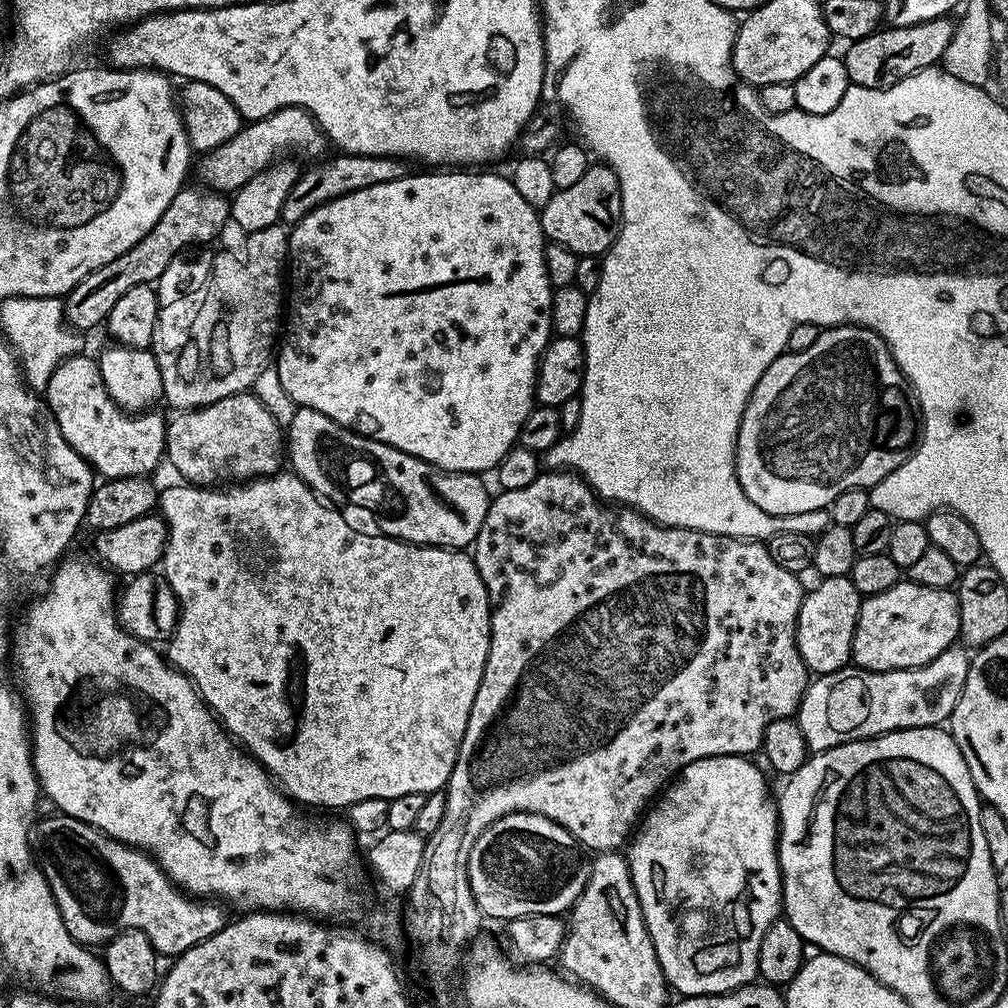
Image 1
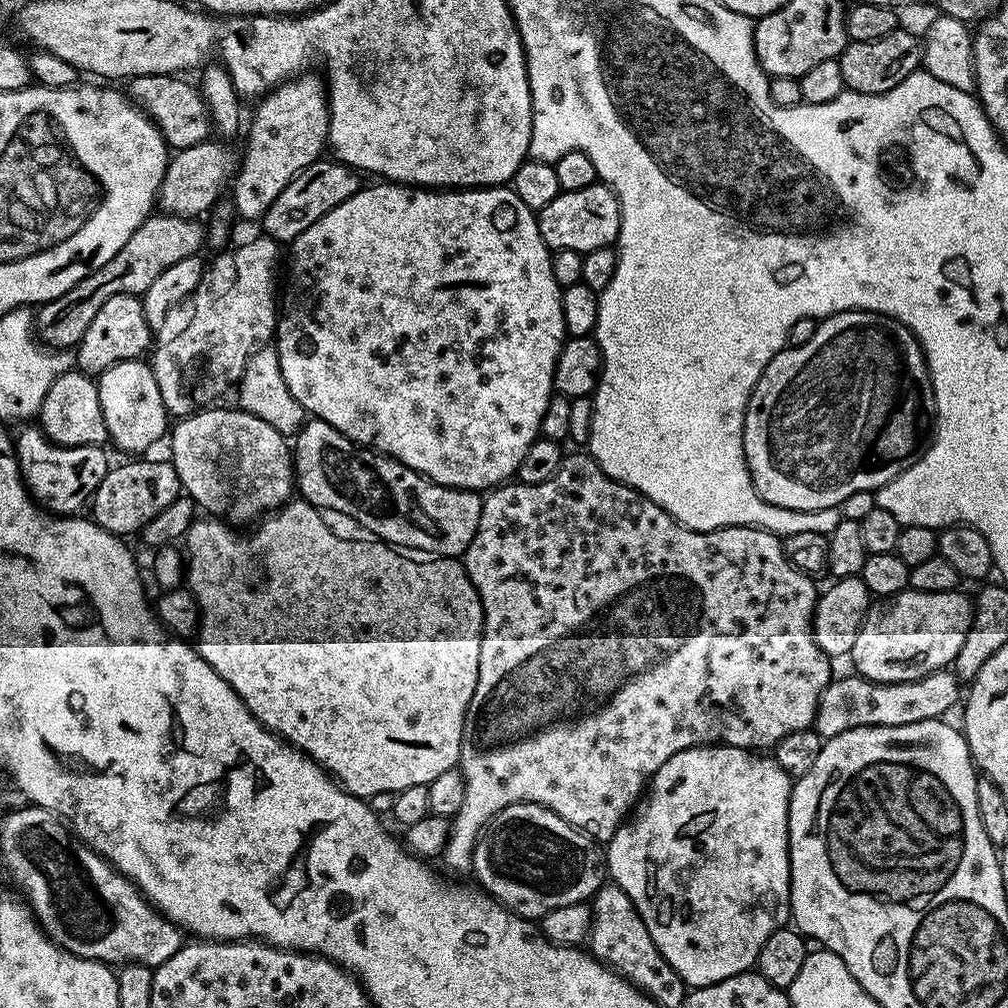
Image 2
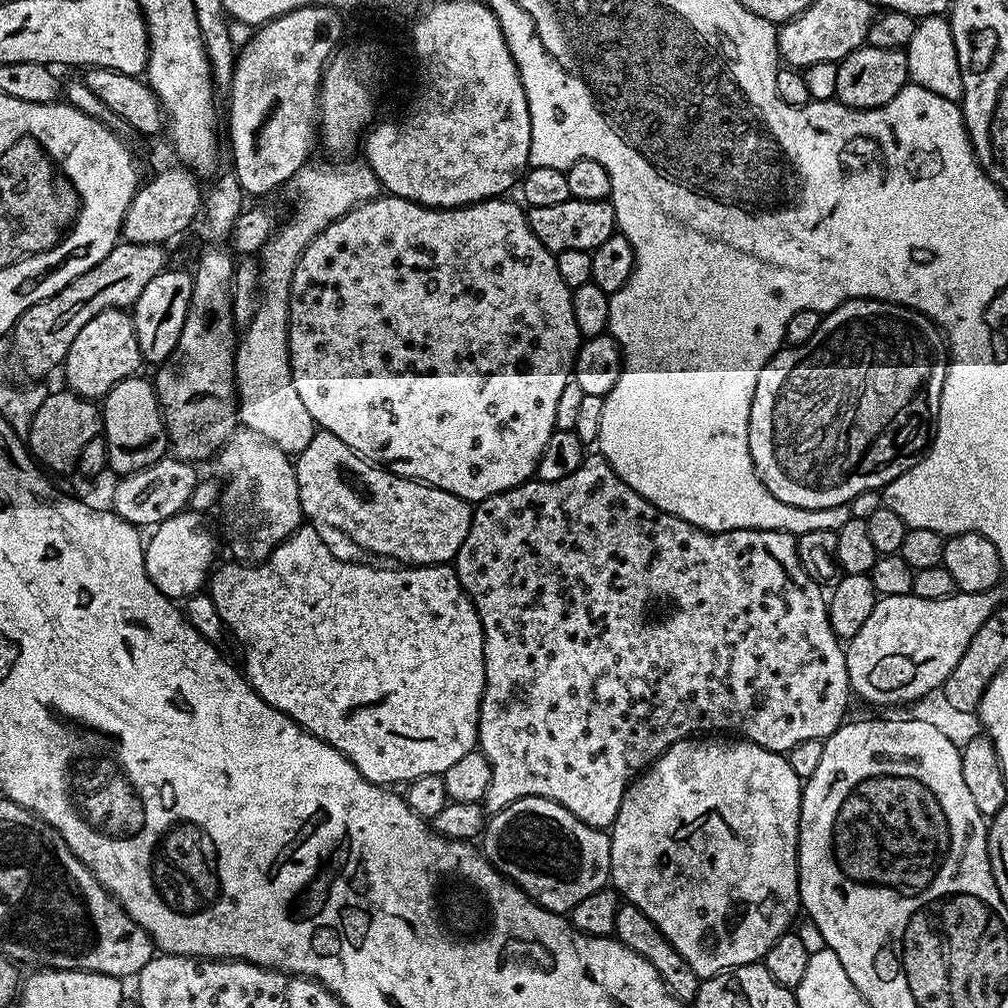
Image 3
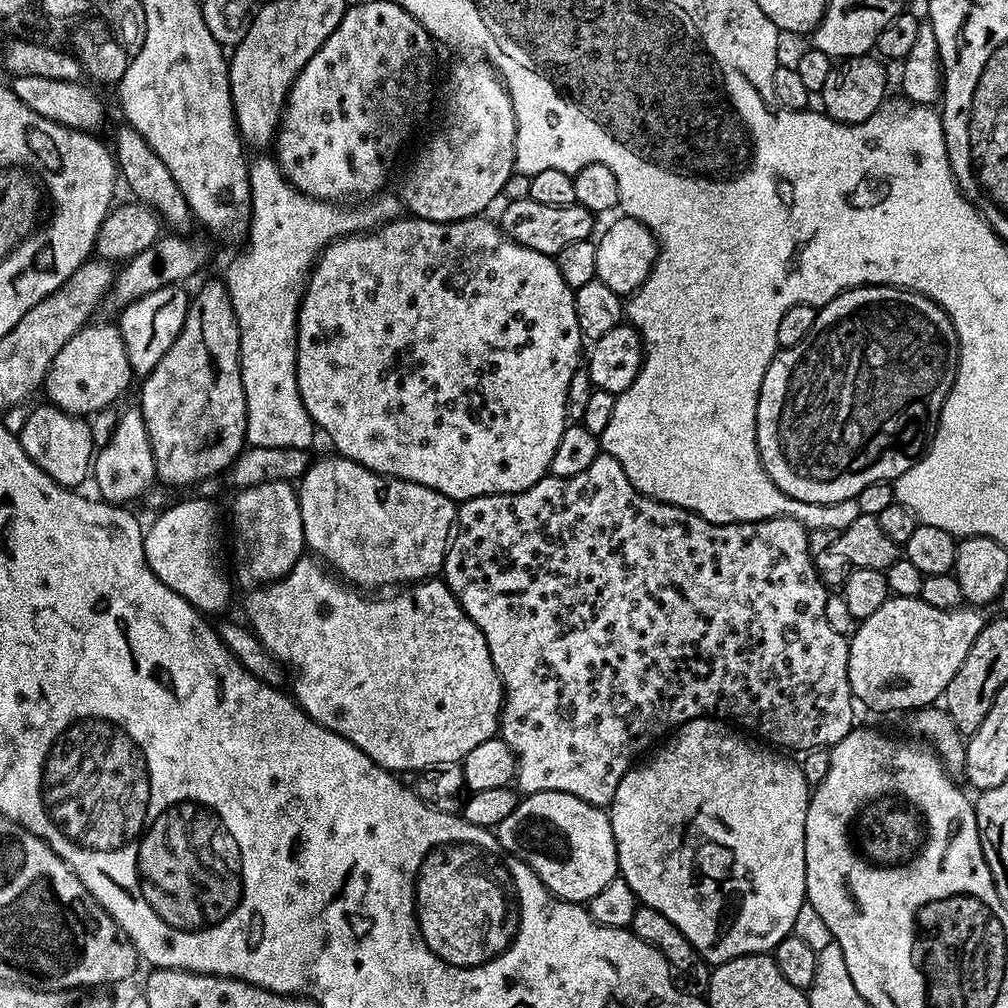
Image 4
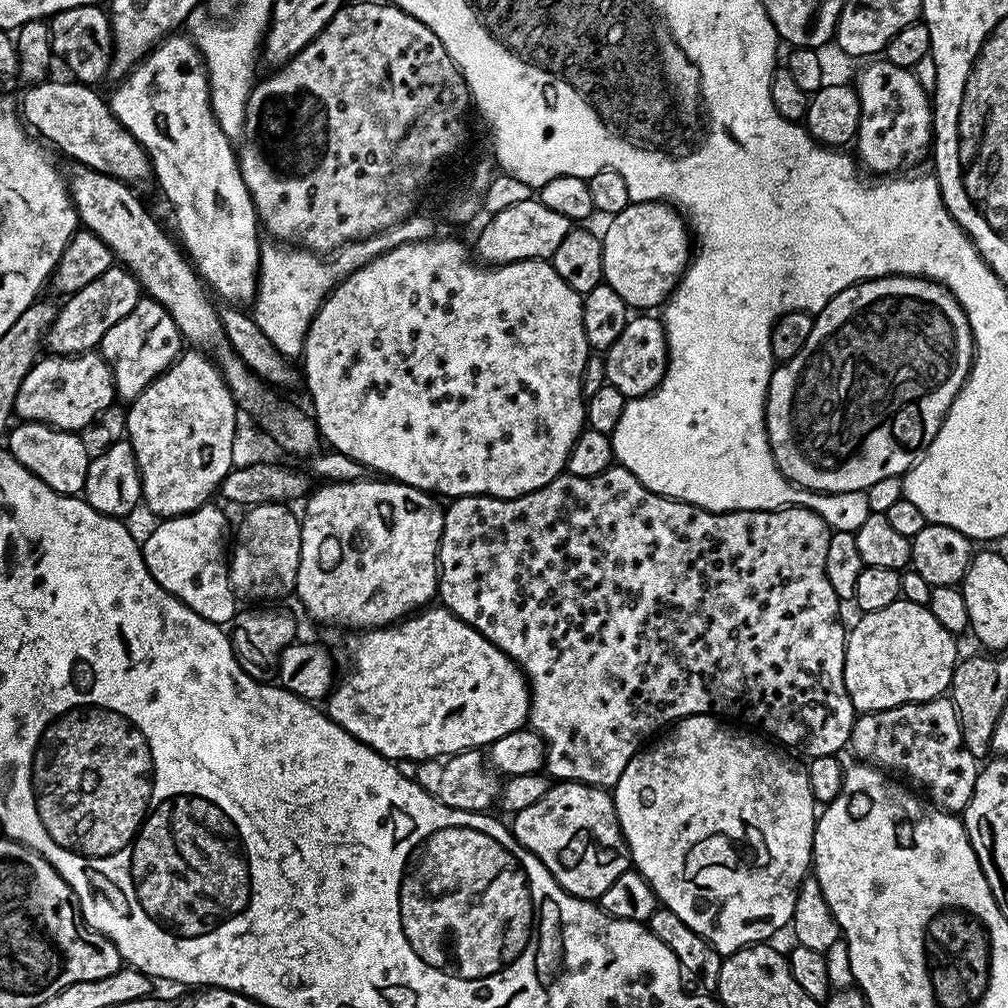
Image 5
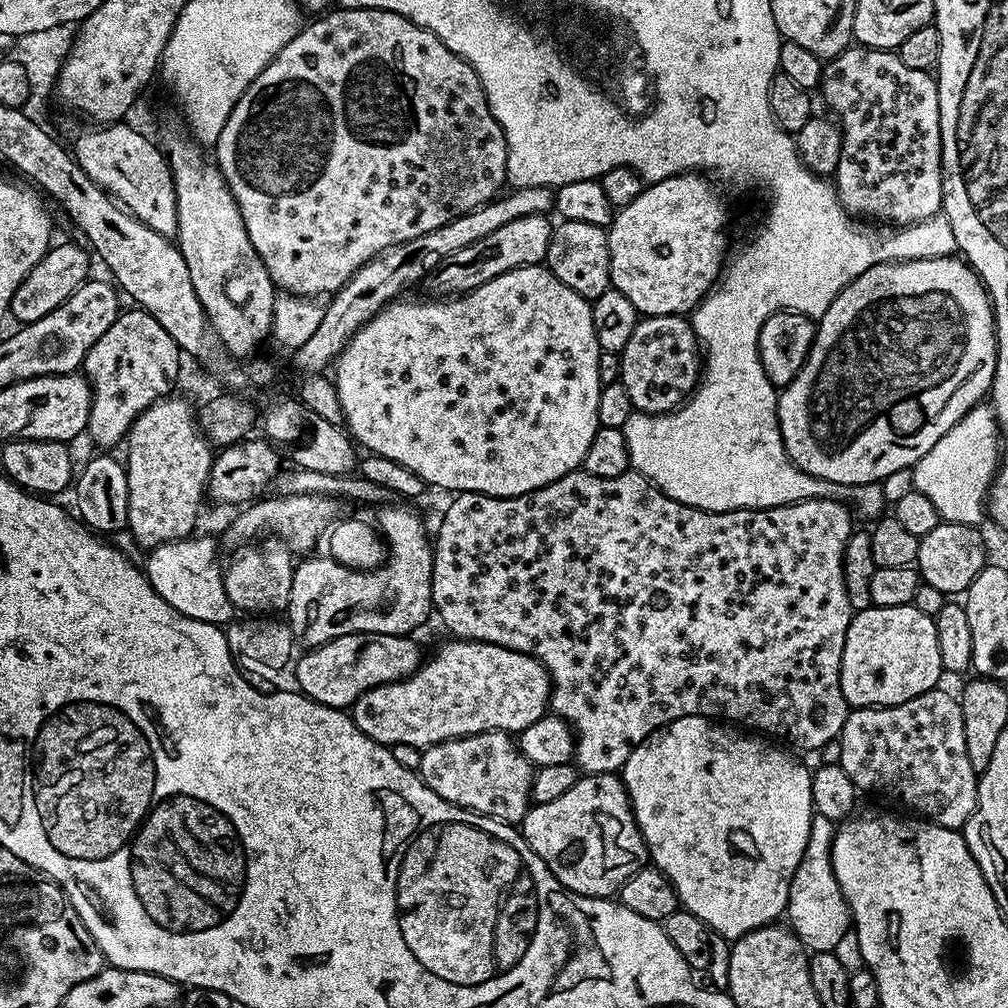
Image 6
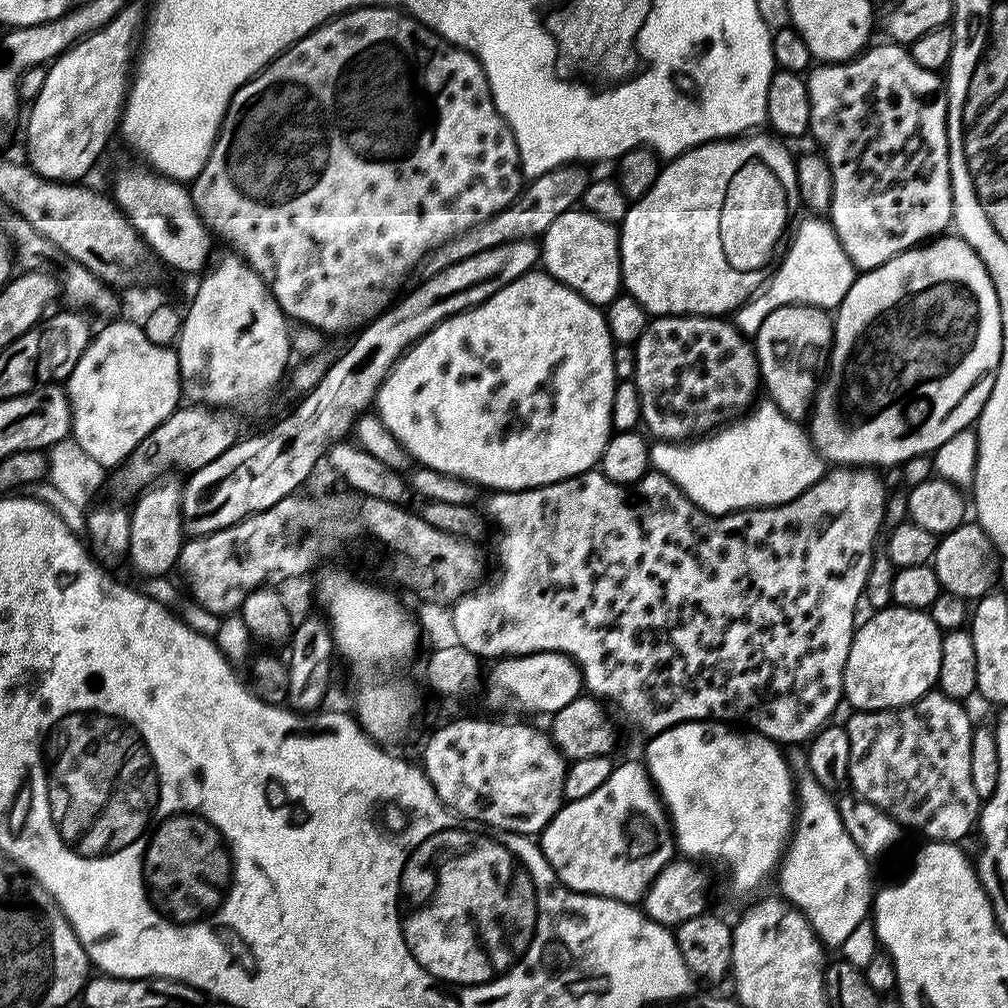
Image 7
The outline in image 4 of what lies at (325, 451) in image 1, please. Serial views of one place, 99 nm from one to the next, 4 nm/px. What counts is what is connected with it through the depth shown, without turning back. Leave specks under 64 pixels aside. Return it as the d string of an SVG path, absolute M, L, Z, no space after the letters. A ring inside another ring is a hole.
M331 455L325 460L313 459L309 463L307 472L298 481L298 495L305 545L311 550L313 548L317 557L325 559L322 562L331 572L332 584L347 589L369 590L383 584L408 586L439 577L454 532L457 501L433 488L382 476L342 455Z

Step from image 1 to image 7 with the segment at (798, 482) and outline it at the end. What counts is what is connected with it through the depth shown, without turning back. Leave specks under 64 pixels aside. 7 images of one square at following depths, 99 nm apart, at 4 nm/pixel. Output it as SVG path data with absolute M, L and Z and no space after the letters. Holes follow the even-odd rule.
M941 234L925 243L923 246L917 246L906 250L902 254L898 254L894 258L890 258L890 262L886 262L877 268L870 268L861 271L857 275L856 280L850 286L850 290L846 294L846 298L842 298L840 307L835 309L834 319L832 321L832 351L830 353L830 363L826 368L826 378L821 379L817 389L816 398L812 402L810 415L806 420L806 433L813 447L816 451L824 457L825 461L832 466L880 466L876 464L896 464L896 466L903 466L910 458L915 456L928 456L935 453L938 444L937 441L928 440L940 428L940 423L963 402L968 396L968 391L983 378L984 375L995 373L996 368L1000 365L1002 358L1002 314L1000 313L1000 303L998 302L998 294L994 290L994 282L990 278L990 274L986 270L986 266L982 262L982 258L978 258L978 254L967 244L966 241L960 239L955 234Z

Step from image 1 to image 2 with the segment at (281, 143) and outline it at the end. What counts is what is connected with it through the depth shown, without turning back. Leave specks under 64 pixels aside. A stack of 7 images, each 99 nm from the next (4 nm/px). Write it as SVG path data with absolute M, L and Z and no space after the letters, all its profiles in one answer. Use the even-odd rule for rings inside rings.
M209 138L201 144L171 153L158 193L158 208L161 213L169 216L200 218L203 217L203 212L211 210L223 190L225 193L229 187L238 167L237 153L227 152L223 146L225 146L223 143Z

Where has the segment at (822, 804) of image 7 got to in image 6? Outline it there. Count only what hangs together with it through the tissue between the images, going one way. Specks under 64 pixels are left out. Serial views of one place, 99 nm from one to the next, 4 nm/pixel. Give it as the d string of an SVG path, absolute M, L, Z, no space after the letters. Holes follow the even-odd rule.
M813 815L807 848L791 880L788 904L785 908L791 931L796 933L800 943L811 953L835 951L839 939L852 926L851 912L833 874L831 850L835 833L833 821L825 816Z

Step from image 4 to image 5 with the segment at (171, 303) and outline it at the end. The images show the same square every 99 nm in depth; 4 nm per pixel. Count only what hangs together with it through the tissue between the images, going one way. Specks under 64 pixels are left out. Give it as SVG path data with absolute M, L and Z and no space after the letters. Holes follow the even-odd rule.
M142 298L134 310L111 326L102 338L98 351L110 366L116 395L124 402L134 401L155 379L166 371L182 352L182 337L174 318L151 298Z

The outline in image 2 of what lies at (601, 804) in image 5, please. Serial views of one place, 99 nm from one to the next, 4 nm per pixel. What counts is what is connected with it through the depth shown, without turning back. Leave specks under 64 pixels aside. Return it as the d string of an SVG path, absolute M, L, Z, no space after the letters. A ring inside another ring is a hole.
M541 804L506 806L488 823L472 854L475 883L509 912L539 921L558 906L588 902L606 880L601 845Z

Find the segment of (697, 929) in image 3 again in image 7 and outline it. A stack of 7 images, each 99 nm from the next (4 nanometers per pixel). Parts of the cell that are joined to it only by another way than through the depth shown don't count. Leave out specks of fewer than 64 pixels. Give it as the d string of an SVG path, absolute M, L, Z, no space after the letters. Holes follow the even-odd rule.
M719 720L675 724L673 728L655 733L649 740L652 741L644 748L642 763L663 803L679 855L696 862L721 860L728 864L728 884L734 891L754 891L768 875L777 871L797 814L793 775L781 745L760 732L741 730Z

